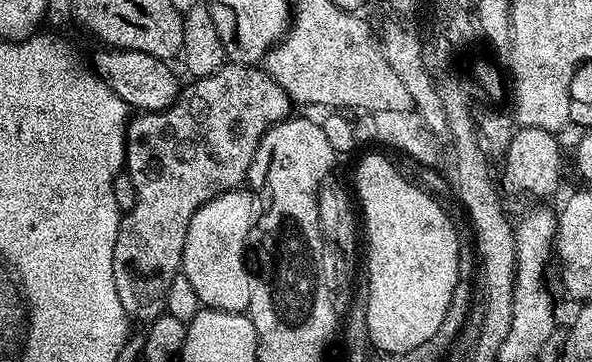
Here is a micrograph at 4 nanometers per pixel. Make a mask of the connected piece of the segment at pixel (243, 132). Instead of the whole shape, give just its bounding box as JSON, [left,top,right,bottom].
[113,62,293,322]

